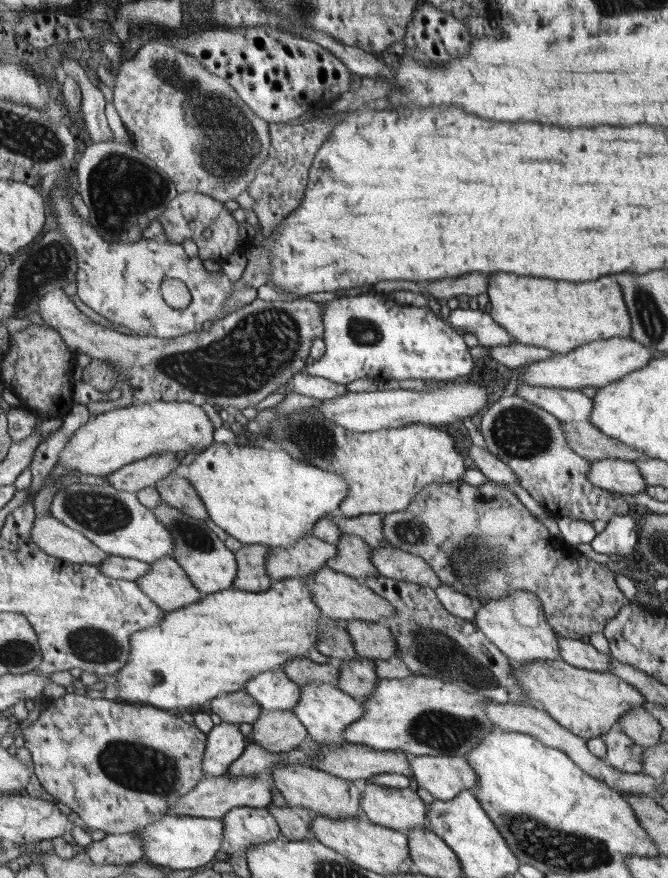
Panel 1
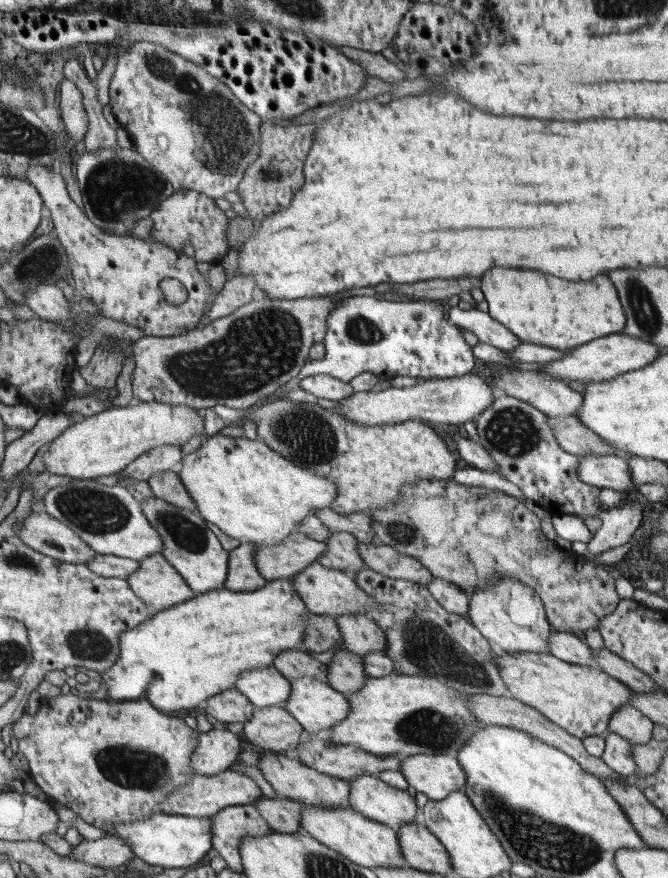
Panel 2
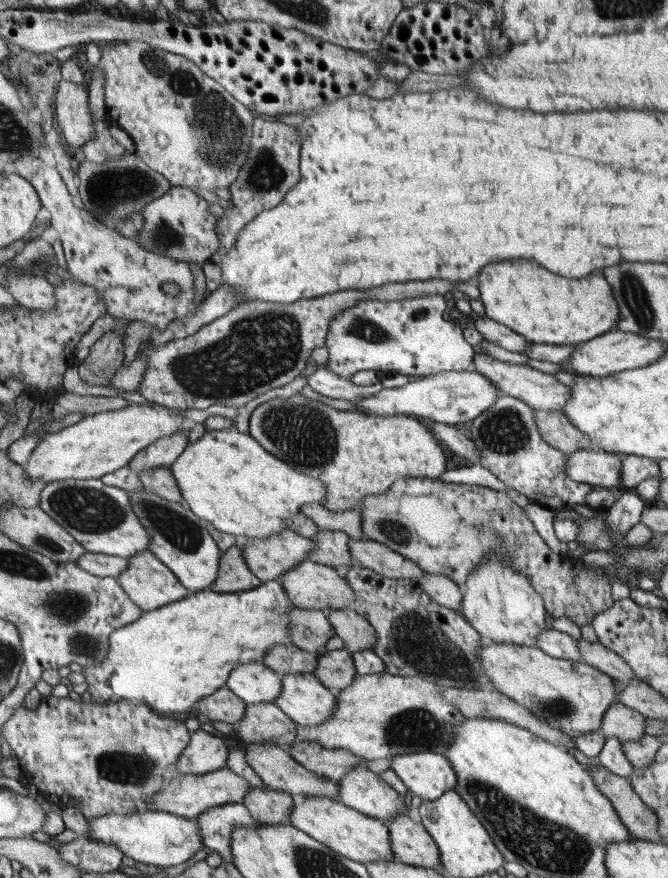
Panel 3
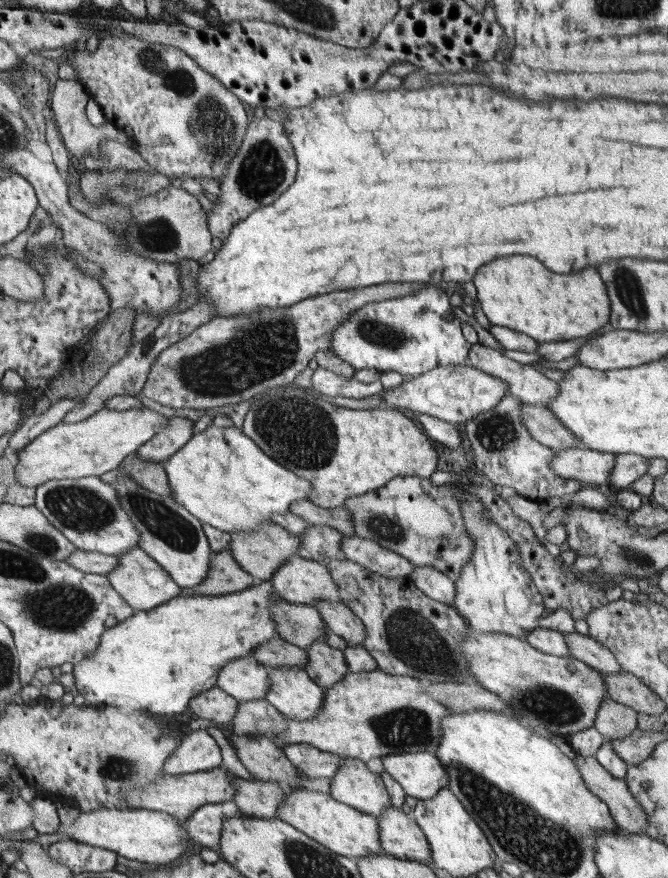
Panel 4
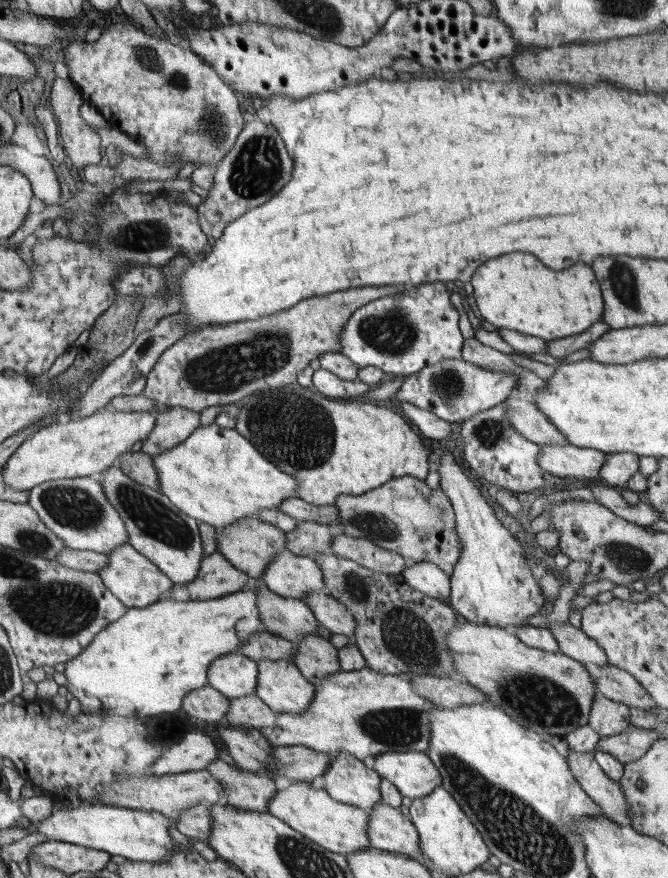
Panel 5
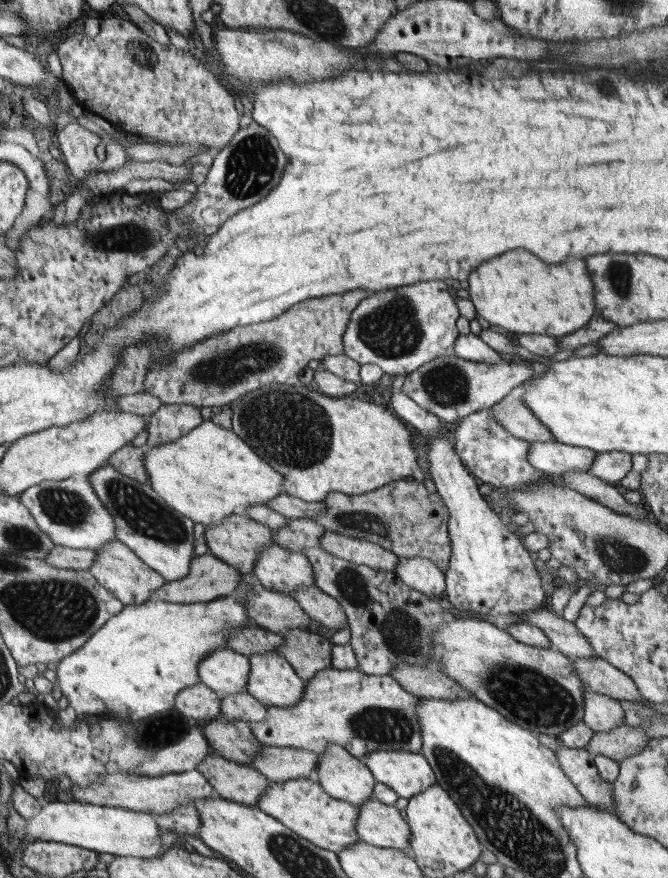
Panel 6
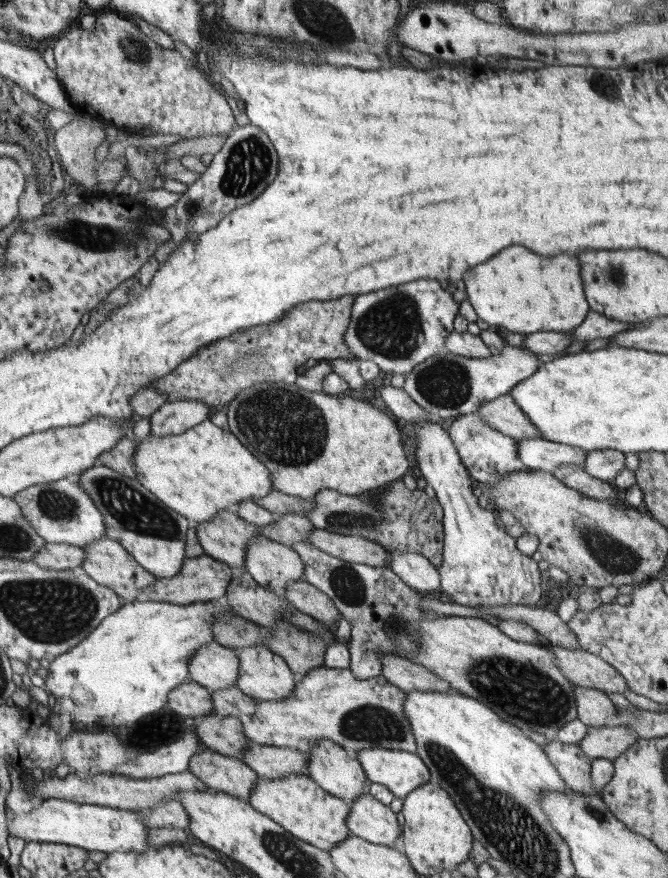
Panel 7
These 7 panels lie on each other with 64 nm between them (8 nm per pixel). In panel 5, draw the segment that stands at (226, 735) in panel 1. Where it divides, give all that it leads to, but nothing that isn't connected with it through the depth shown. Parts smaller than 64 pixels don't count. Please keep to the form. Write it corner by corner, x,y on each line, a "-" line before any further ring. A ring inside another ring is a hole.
195,728
185,734
179,744
173,744
163,756
147,770
153,776
175,776
183,772
203,772
219,758
219,746
205,728

